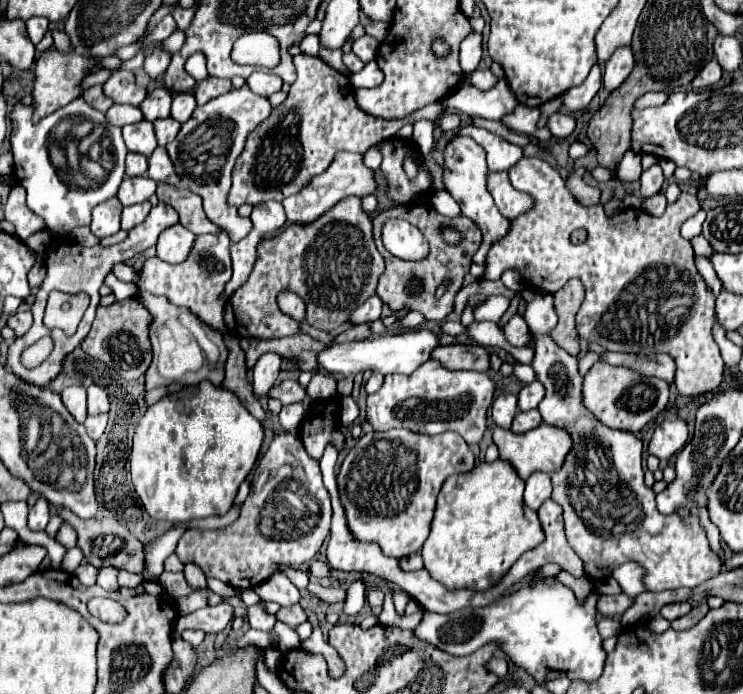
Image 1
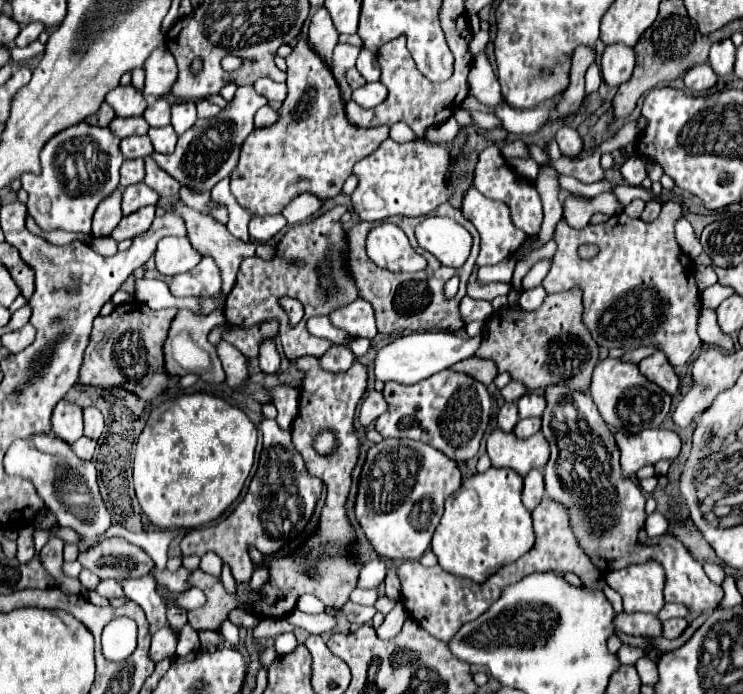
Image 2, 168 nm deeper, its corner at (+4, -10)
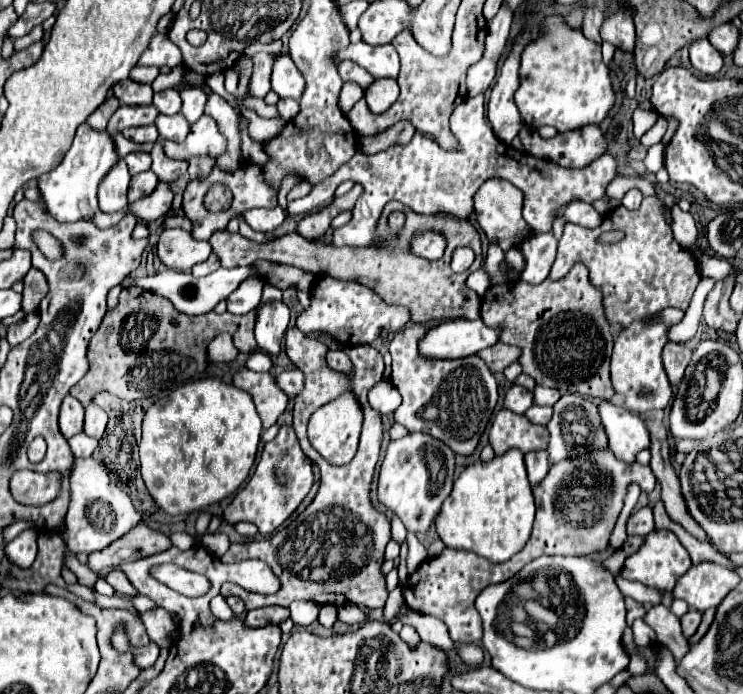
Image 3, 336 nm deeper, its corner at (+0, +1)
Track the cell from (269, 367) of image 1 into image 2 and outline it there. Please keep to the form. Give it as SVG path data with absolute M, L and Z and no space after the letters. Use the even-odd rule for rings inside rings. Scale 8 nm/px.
M266 338L260 342L260 352L258 352L258 362L262 372L274 374L280 368L280 356L276 348L276 338Z

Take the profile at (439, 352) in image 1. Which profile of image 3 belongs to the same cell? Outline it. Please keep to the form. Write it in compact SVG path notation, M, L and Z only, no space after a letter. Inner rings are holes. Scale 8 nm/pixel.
M498 343L498 345L492 345L492 347L486 347L486 349L478 351L476 355L482 357L482 361L488 365L488 369L492 373L500 373L510 363L518 361L520 349L518 347L512 347L512 345L506 345L506 343Z

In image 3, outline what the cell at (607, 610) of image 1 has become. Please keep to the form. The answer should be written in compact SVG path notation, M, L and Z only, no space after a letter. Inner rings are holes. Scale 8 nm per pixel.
M654 605L646 611L646 615L642 619L644 619L644 623L648 623L656 631L658 643L664 643L666 647L670 647L676 661L680 661L686 655L688 641L682 635L680 619L676 615L672 615L668 607Z

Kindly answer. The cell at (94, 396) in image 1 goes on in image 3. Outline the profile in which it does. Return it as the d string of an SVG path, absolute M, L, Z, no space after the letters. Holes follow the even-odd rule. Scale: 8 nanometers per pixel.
M90 403L86 407L86 419L84 419L84 433L90 437L100 439L104 435L108 423L108 415L104 409L100 409L96 403Z

